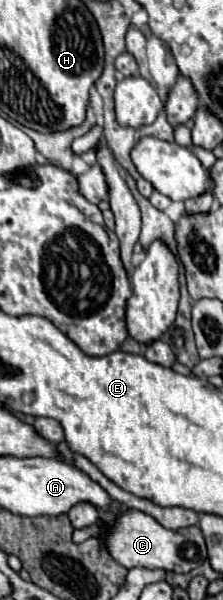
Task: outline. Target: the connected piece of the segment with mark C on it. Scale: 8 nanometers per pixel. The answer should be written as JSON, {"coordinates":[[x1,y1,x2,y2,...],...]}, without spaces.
{"coordinates":[[122,511,118,523,114,525,114,531,108,537,100,537,104,543,108,543,108,551,112,557,124,565,130,567,146,567,146,569,164,569,174,573,190,573,192,569,200,567,202,561,206,561,206,543,200,527,184,527,178,531,170,531,162,527,154,517,142,513,142,511]]}

